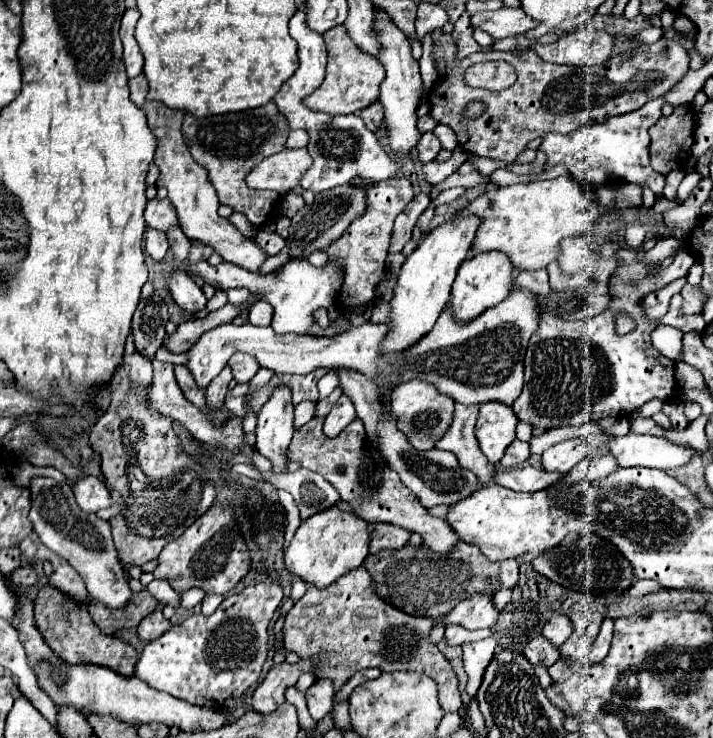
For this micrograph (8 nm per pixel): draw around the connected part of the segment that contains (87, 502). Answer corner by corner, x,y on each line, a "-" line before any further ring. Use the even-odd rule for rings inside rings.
93,476
81,478
73,486
73,494
75,494
75,502
79,502
79,508
87,510
89,514
95,514
101,508
109,508
113,504
111,494
105,488
105,482

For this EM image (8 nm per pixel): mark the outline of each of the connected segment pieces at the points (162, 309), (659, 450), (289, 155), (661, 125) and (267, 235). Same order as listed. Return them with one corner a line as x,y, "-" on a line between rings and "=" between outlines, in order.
143,298
133,316
133,344
147,360
155,358
155,352
165,342
165,324
169,322
167,304
159,298
=
603,432
603,434
607,436
607,448
609,448
611,456
617,460
619,468
633,468
633,466
643,466
643,468
671,470
671,468
679,468
679,466
683,466
683,464
691,462
691,458
697,454
697,450
693,450
691,446
675,444
675,442
671,442
671,440
663,438
663,436
651,436
651,434
633,434
633,432
629,432
629,434
625,434
625,436
613,436
613,434
607,434
607,432
=
307,148
297,150
281,150
263,162
259,162
245,178
247,186
253,190
275,190
279,194
287,194
297,186
301,176
309,170
311,156
=
679,106
671,116
661,116
649,130
651,134
651,166
659,174
667,174
673,168
685,164
693,144
695,114
687,106
=
257,232
255,242
261,250
265,250
267,256
275,256
285,248
285,240
277,232

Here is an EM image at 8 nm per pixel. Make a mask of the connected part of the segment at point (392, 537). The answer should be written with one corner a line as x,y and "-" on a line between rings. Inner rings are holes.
375,524
369,538
369,554
377,554
381,550
399,550
407,544
411,532
391,526
391,524

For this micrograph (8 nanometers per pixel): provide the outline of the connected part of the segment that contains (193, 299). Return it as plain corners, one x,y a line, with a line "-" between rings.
175,268
171,272
171,276
169,276
169,292
171,292
171,298
175,300
175,304
181,306
183,310
191,312
191,314
203,310
205,304
207,304
207,298
203,296
201,288
181,268

